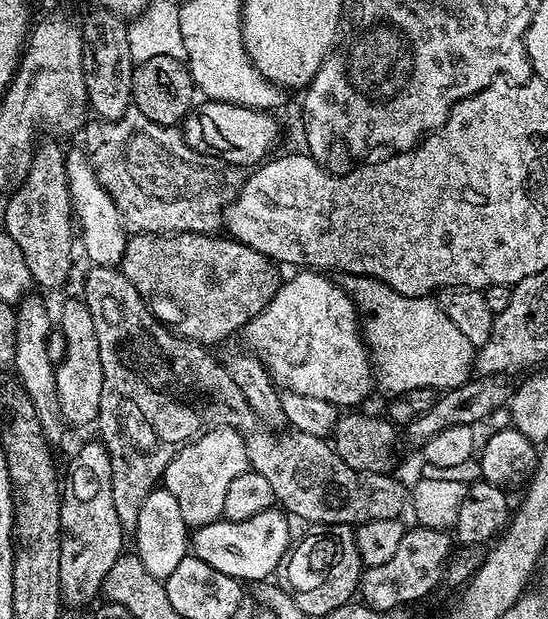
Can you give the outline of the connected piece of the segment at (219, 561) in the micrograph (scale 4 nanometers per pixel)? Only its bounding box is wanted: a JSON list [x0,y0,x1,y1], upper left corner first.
[191,508,291,583]

